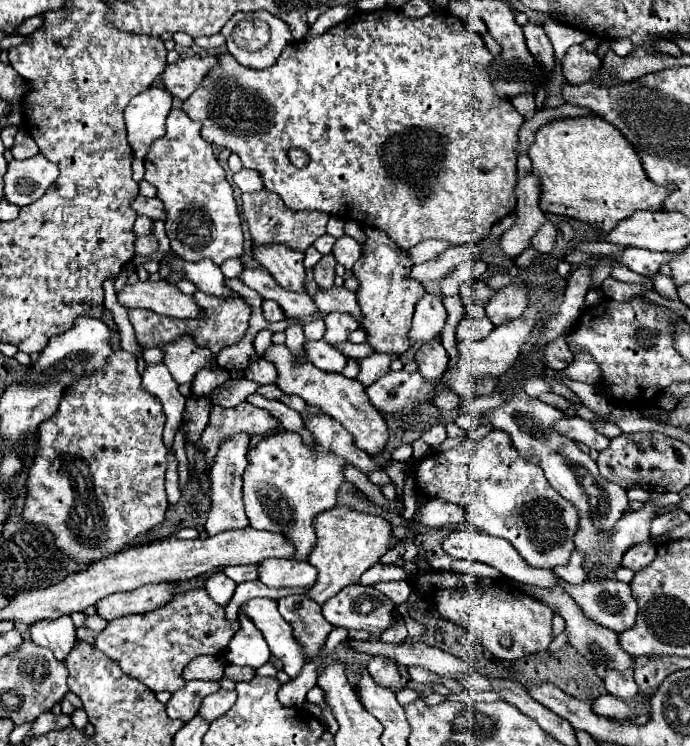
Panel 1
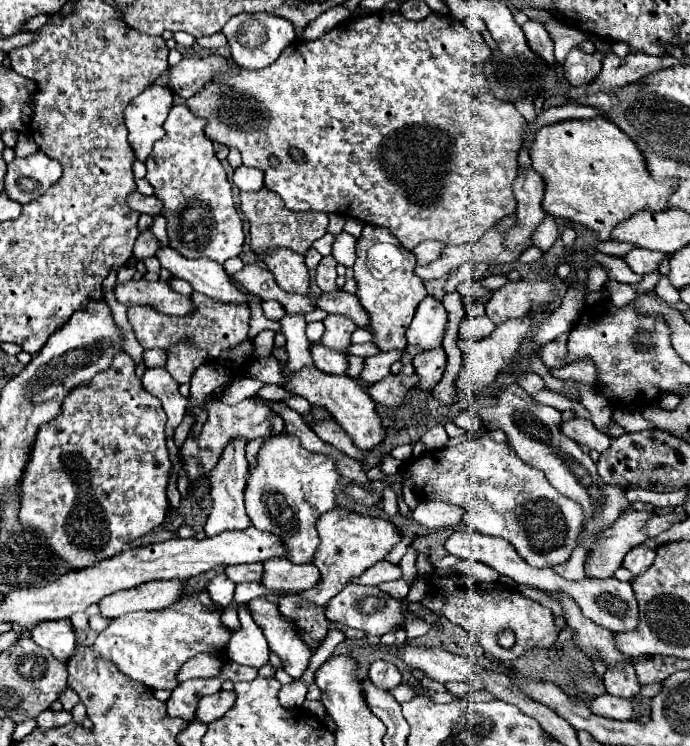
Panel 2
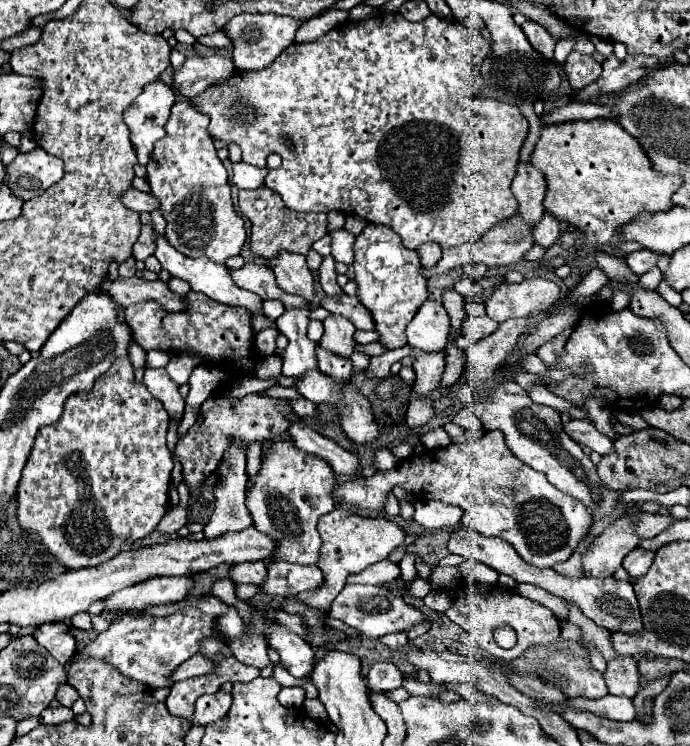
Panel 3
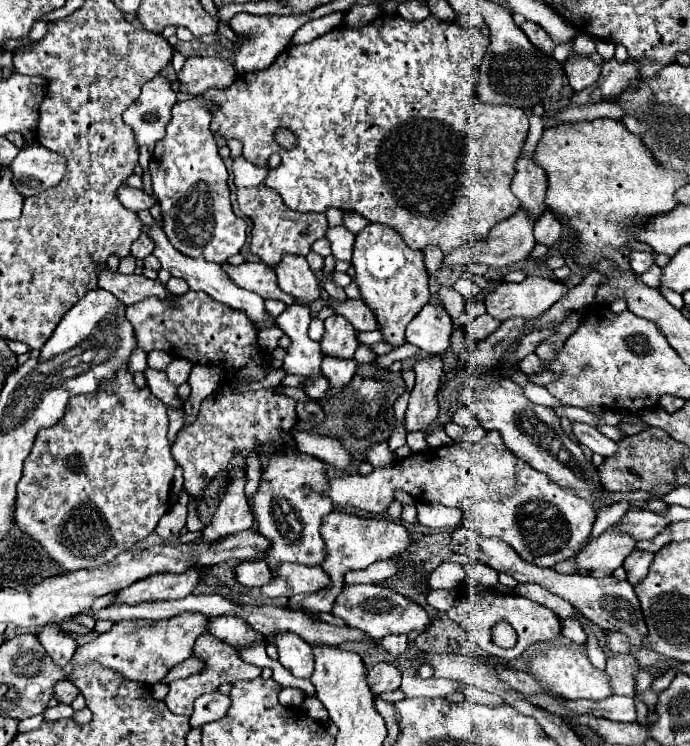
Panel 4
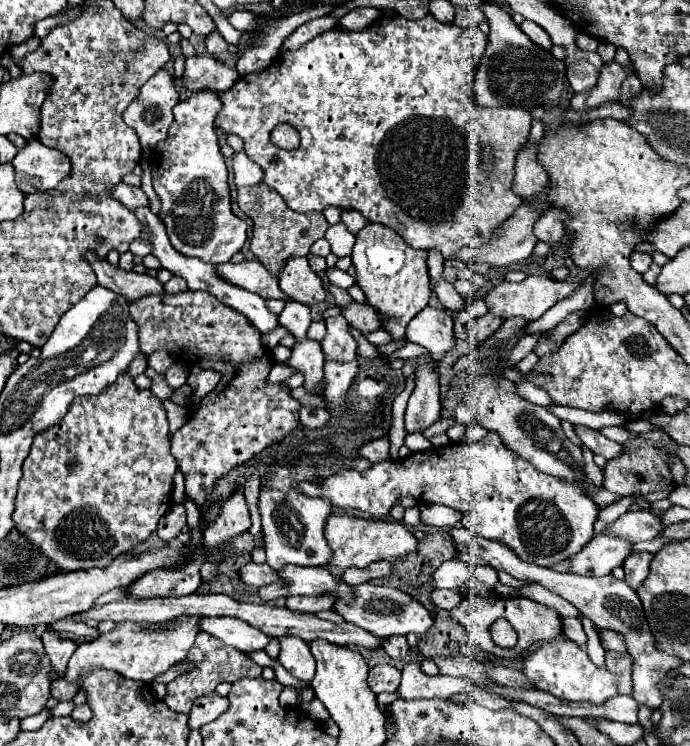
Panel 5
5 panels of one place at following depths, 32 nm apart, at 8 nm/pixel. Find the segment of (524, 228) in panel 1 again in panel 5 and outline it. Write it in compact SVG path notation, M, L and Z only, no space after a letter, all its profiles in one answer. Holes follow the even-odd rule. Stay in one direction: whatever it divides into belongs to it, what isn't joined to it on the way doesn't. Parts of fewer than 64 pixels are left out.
M526 142L516 156L514 192L524 200L538 196L548 184L548 172L538 162L538 142Z

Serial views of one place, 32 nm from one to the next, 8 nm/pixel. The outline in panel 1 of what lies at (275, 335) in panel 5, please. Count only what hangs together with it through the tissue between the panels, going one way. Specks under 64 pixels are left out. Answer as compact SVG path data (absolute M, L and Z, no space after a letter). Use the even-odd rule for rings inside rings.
M268 329L261 330L254 340L254 348L259 357L272 345L273 332Z

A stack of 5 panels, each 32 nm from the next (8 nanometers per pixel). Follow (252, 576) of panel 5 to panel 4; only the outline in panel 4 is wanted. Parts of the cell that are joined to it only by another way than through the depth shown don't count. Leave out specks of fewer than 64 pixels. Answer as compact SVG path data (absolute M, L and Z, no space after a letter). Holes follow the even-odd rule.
M242 562L236 568L236 580L244 586L254 586L260 588L272 580L272 570L268 568L266 562Z

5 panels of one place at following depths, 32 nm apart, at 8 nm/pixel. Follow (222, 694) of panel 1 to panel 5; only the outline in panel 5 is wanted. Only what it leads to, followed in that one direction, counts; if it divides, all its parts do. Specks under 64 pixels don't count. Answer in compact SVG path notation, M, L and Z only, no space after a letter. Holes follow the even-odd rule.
M212 692L210 696L198 698L188 714L190 730L198 730L200 726L216 720L226 708L228 708L228 698L222 698L216 692Z

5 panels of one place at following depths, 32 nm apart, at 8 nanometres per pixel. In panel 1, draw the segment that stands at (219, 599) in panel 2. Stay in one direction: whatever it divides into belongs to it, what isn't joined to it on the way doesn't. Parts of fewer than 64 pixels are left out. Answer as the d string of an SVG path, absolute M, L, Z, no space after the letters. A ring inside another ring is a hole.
M218 571L206 580L205 589L219 605L226 606L234 594L236 584L222 571Z

